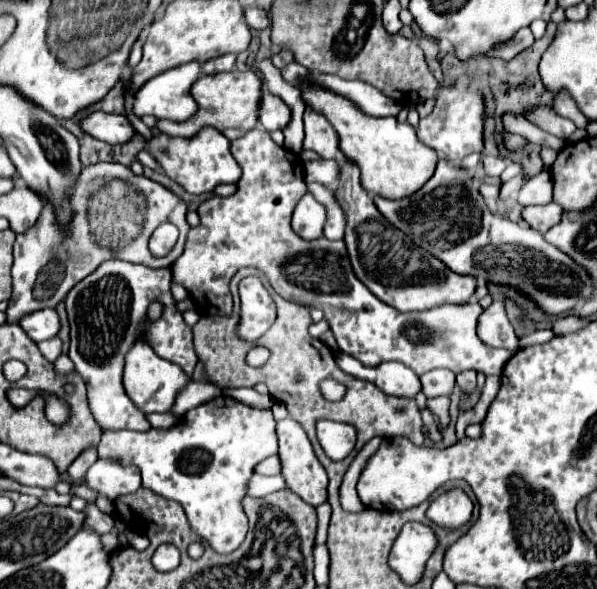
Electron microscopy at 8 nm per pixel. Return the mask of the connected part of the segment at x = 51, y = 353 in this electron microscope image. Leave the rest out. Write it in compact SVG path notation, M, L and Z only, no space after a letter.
M54 336L54 338L50 338L50 340L40 342L40 344L38 344L38 348L40 348L40 352L44 354L44 358L46 358L46 360L50 360L50 362L54 362L54 360L58 358L58 354L62 354L62 342L60 342L60 338L58 338L58 336Z

